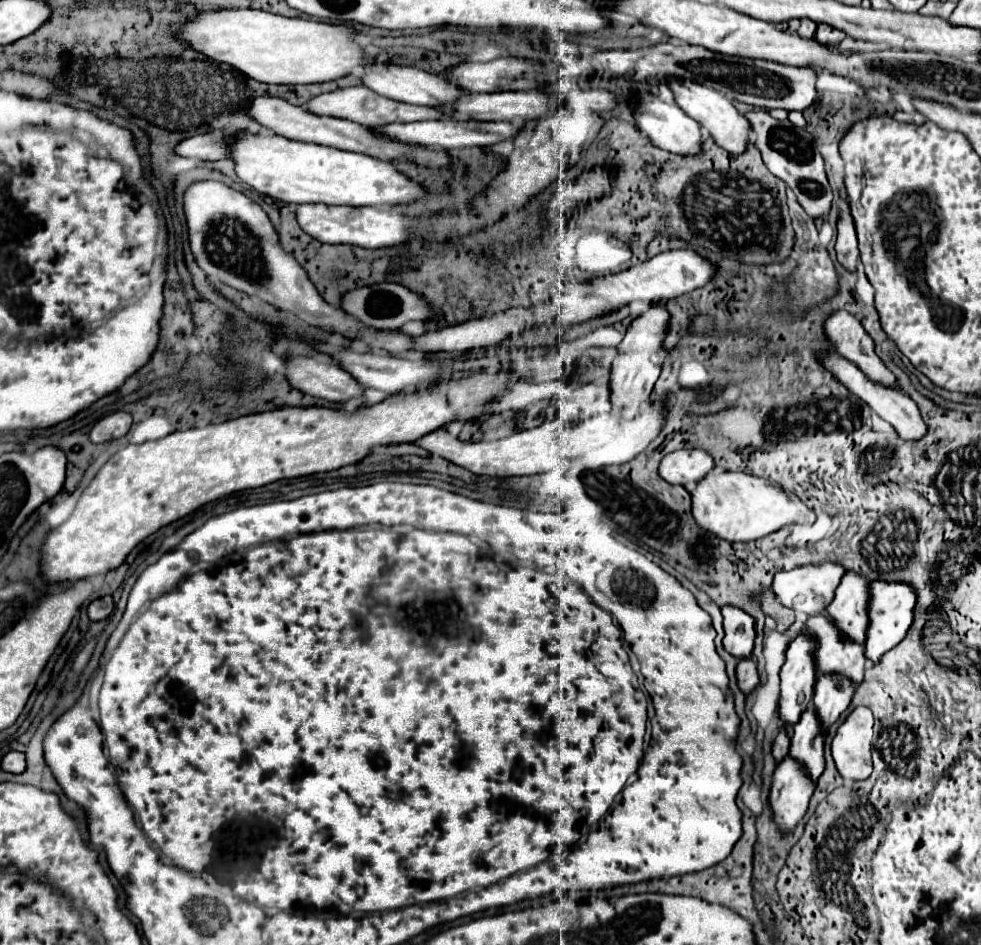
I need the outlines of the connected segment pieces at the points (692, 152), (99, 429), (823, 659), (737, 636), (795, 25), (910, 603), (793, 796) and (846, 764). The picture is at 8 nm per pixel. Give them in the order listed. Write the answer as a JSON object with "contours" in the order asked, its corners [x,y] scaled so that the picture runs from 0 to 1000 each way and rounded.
{"contours":[[[[674,90],[674,98],[671,102],[656,97],[652,102],[652,106],[648,108],[644,123],[650,131],[650,135],[661,144],[661,148],[679,159],[679,161],[687,161],[687,163],[697,163],[697,165],[709,165],[712,159],[716,159],[716,138],[714,133],[703,127],[689,110],[687,101],[680,90]]],[[[130,436],[110,438],[96,449],[96,453],[92,455],[92,466],[100,470],[100,468],[122,463],[133,455],[133,451],[135,451],[135,440]]],[[[826,652],[822,665],[834,673],[834,709],[836,711],[862,711],[866,720],[879,722],[881,717],[881,684],[862,675],[852,658],[842,652]]],[[[736,641],[738,652],[738,686],[754,696],[765,694],[769,686],[769,654],[750,641]]],[[[818,19],[818,21],[805,21],[803,23],[803,28],[805,28],[805,32],[811,32],[815,38],[820,38],[820,40],[830,40],[830,34],[832,34],[832,25],[828,23],[828,21],[822,21],[822,19]]],[[[893,614],[887,622],[887,665],[885,665],[885,677],[883,677],[883,696],[889,701],[895,701],[901,690],[911,686],[926,669],[930,656],[932,656],[932,641],[934,641],[934,624],[930,618],[924,616],[901,616]]],[[[801,800],[789,817],[789,828],[785,836],[785,851],[789,855],[789,870],[793,878],[803,880],[818,868],[824,857],[824,847],[832,834],[832,828],[822,819],[820,811]]],[[[875,747],[852,772],[848,802],[860,825],[883,825],[889,819],[889,768],[887,749]]]]}

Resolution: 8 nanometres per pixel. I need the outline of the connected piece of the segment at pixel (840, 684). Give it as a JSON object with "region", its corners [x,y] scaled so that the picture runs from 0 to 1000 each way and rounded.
{"region":[[[834,713],[830,730],[830,749],[842,762],[842,770],[854,762],[871,737],[871,724],[860,722],[858,713]]]}

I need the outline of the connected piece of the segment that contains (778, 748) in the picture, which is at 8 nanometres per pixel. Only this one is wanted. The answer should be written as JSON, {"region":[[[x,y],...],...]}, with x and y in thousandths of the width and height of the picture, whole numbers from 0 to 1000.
{"region":[[[795,768],[795,775],[793,775],[791,783],[789,783],[787,798],[789,798],[791,806],[793,806],[793,804],[797,804],[797,800],[801,800],[803,796],[805,796],[805,772],[799,770],[799,768]]]}

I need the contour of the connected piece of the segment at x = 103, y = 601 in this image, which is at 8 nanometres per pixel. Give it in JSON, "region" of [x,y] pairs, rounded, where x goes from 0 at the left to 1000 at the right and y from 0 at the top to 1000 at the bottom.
{"region":[[[104,631],[104,633],[98,633],[98,635],[92,637],[92,641],[90,641],[90,652],[92,652],[94,658],[106,656],[106,654],[112,652],[114,643],[116,643],[114,631]]]}

